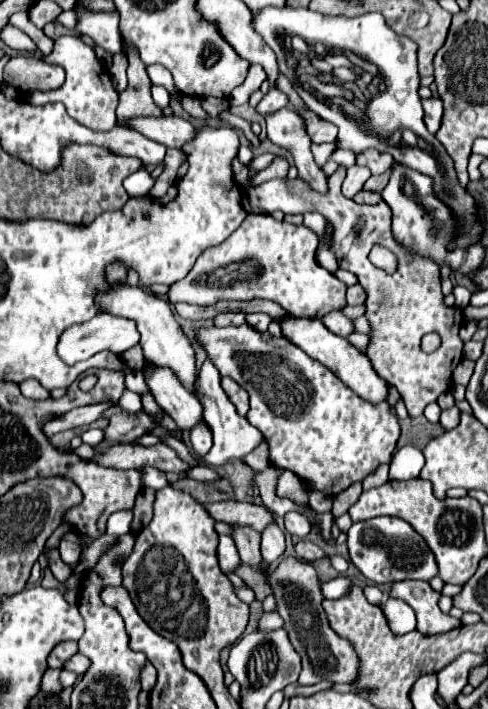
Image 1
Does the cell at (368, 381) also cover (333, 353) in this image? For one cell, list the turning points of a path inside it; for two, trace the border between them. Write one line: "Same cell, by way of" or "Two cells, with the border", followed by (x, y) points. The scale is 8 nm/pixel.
Same cell, by way of (353, 367)

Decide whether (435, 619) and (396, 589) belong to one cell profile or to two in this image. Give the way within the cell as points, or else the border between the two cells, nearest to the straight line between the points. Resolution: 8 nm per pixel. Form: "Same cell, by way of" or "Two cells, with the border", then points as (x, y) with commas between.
Same cell, by way of (422, 610)

